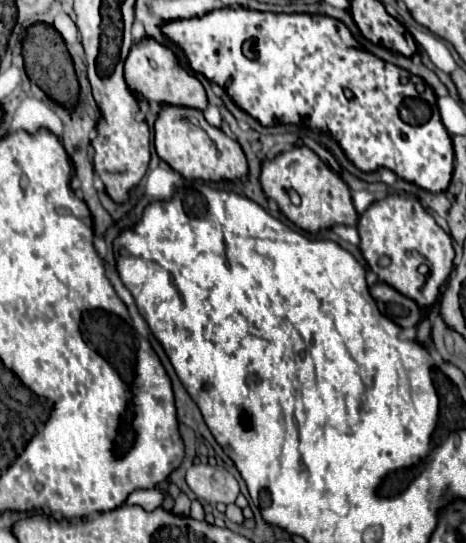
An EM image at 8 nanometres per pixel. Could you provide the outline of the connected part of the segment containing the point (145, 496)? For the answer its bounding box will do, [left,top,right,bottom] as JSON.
[123,488,165,512]

